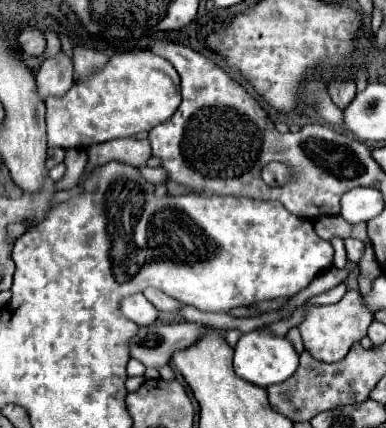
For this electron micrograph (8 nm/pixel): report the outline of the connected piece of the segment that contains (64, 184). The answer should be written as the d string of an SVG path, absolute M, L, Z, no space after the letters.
M68 149L64 164L66 173L63 179L56 184L56 191L70 189L79 184L80 177L84 172L87 163L87 154L83 149Z

